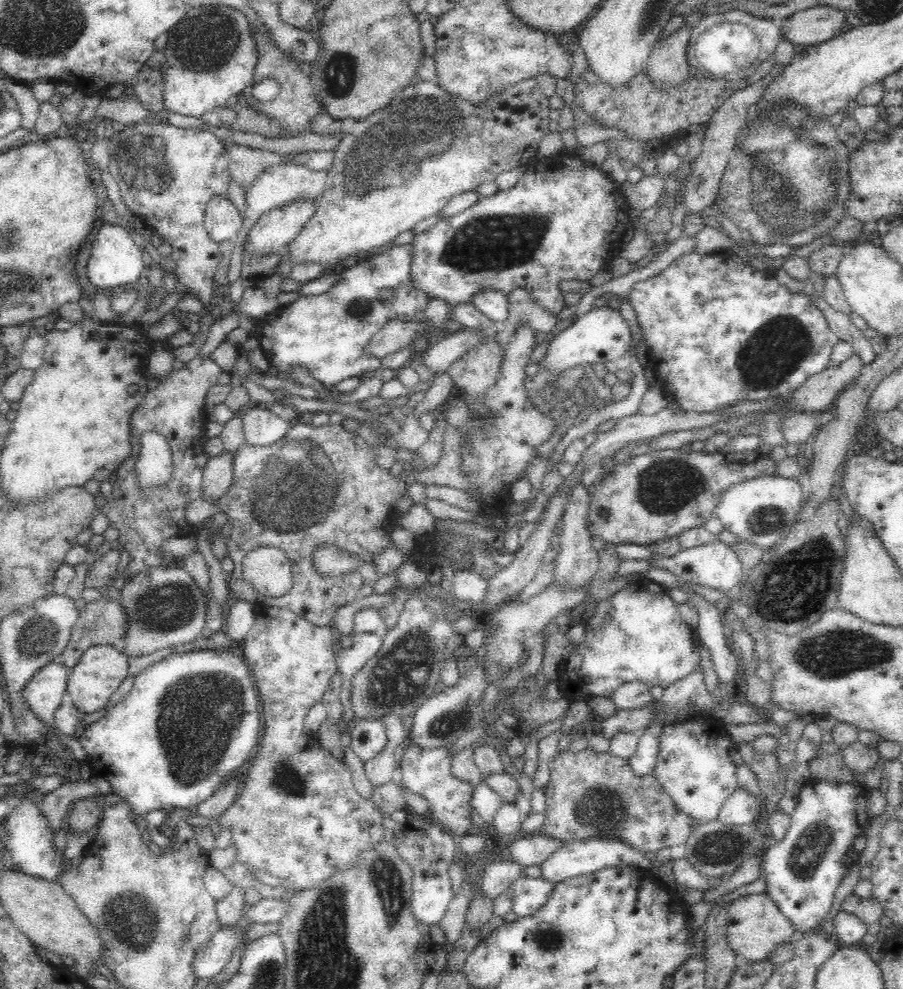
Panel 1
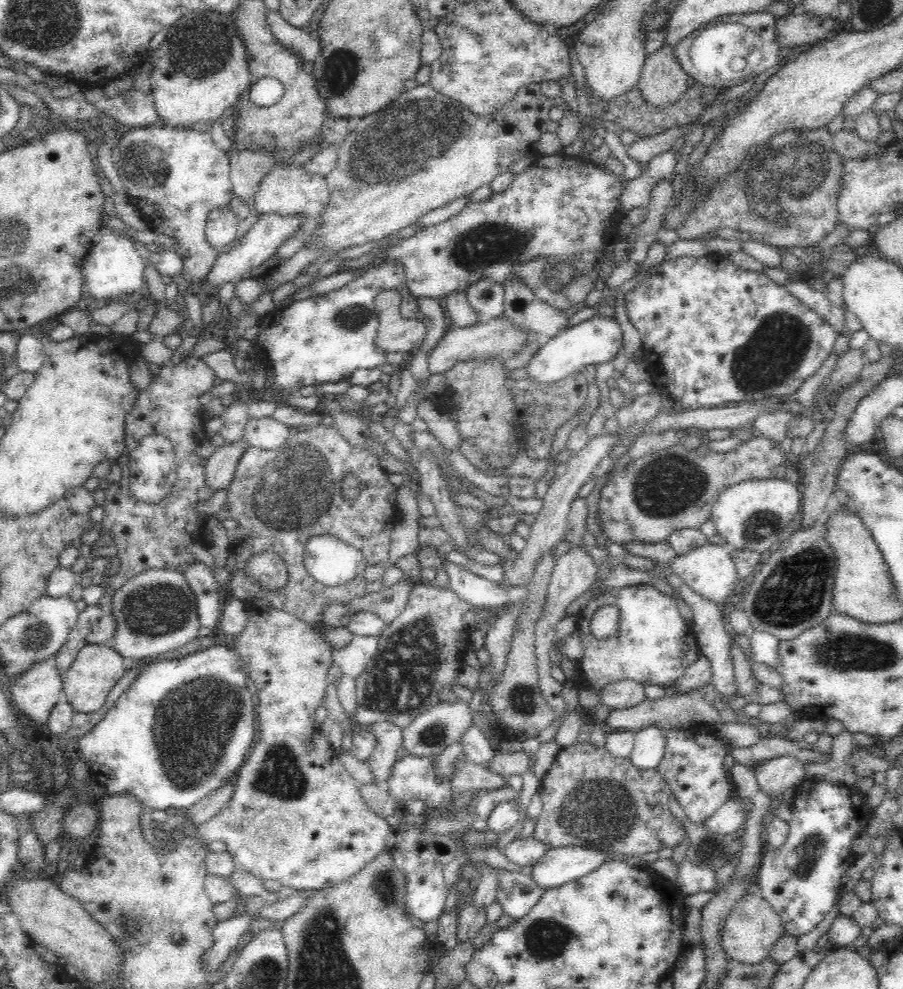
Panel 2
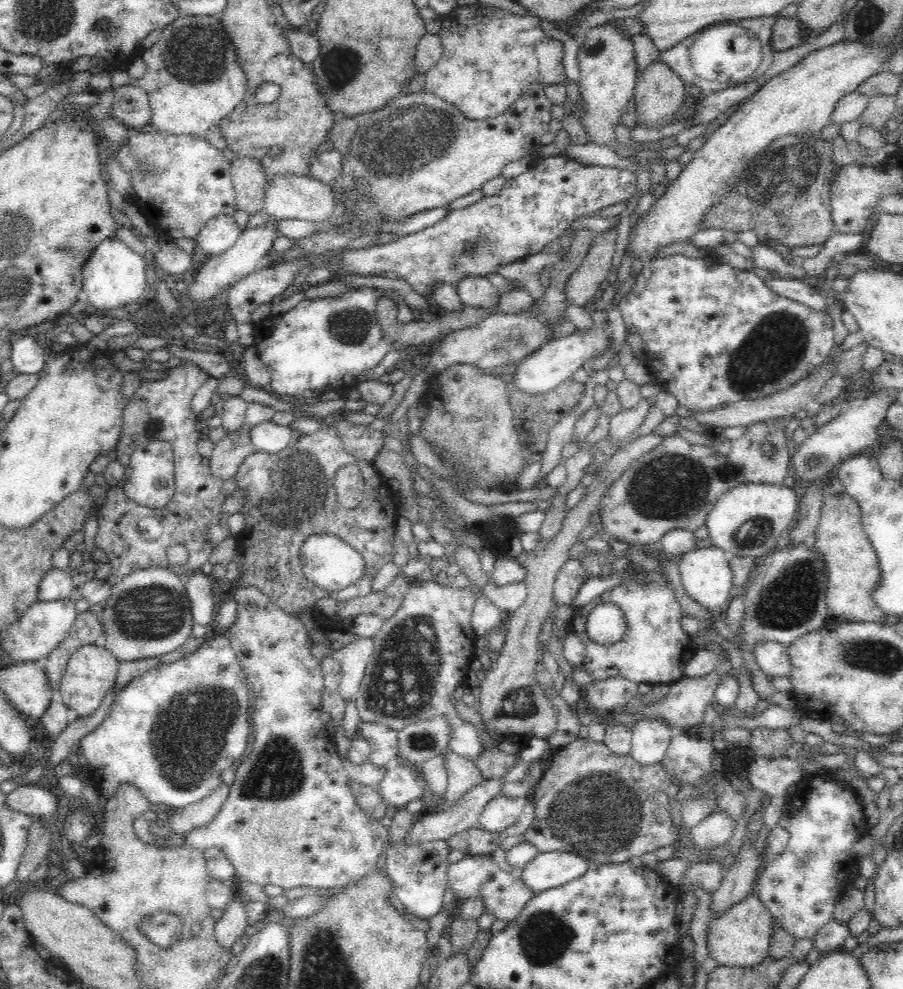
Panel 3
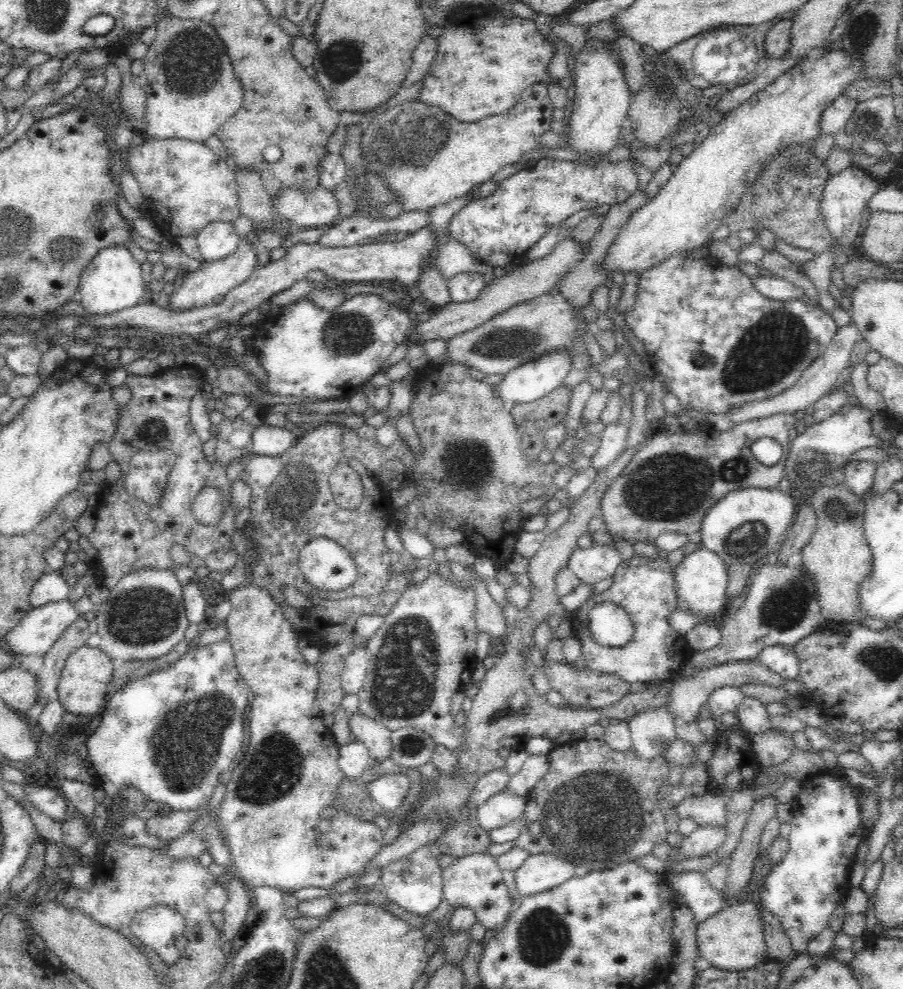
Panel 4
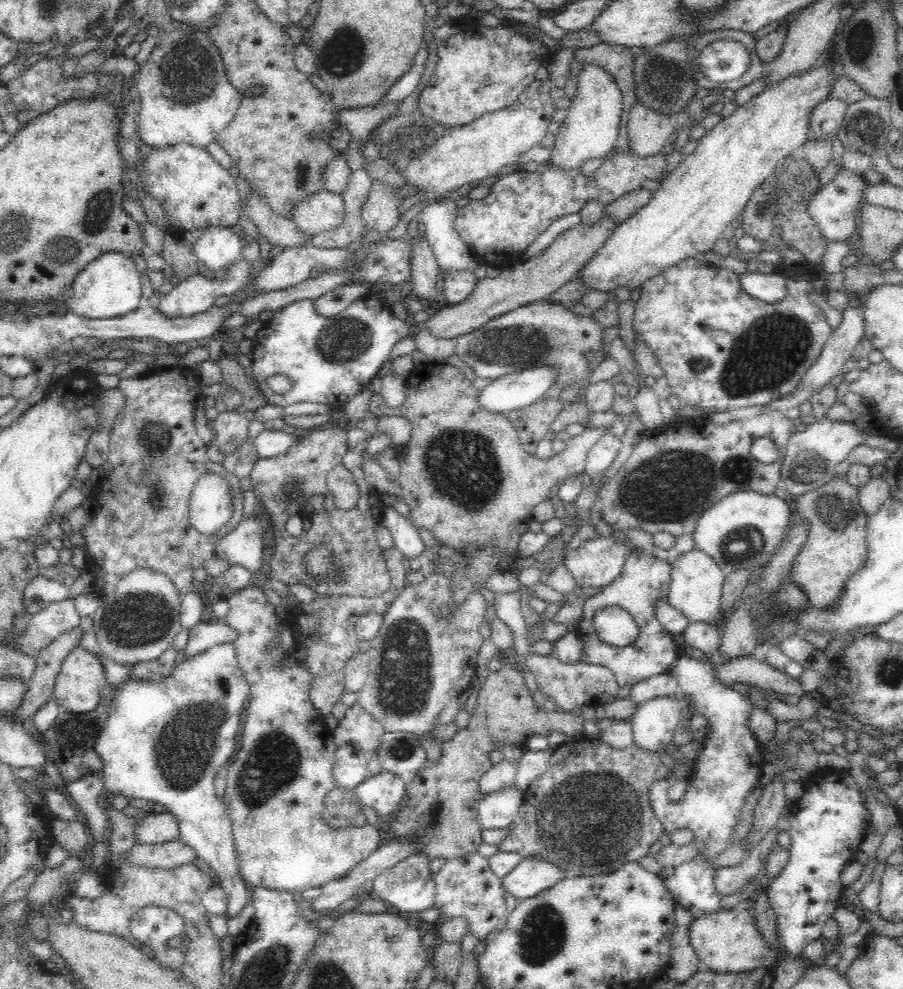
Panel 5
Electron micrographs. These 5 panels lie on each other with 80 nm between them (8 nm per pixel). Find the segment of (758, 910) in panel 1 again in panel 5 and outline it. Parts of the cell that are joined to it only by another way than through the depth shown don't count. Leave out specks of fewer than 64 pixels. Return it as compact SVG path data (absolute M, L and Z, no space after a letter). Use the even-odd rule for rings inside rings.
M748 904L729 910L720 908L694 919L689 924L688 941L699 962L704 962L712 972L739 973L760 967L774 968L779 957L757 929Z

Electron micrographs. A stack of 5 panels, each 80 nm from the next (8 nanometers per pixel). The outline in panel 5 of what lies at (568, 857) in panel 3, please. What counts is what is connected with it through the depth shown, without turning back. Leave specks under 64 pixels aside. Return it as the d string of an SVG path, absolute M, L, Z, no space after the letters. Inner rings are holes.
M522 859L501 878L500 883L505 896L510 894L519 901L536 896L566 876L568 876L566 871L552 865L550 861Z

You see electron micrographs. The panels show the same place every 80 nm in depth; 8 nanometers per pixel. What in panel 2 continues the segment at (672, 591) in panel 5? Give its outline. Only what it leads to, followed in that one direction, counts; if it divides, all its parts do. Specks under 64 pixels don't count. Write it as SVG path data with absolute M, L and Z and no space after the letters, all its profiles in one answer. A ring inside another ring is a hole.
M706 543L704 546L690 549L686 554L676 555L671 563L671 569L667 571L677 575L694 594L718 605L722 605L722 602L739 588L739 579L731 552L718 543Z

